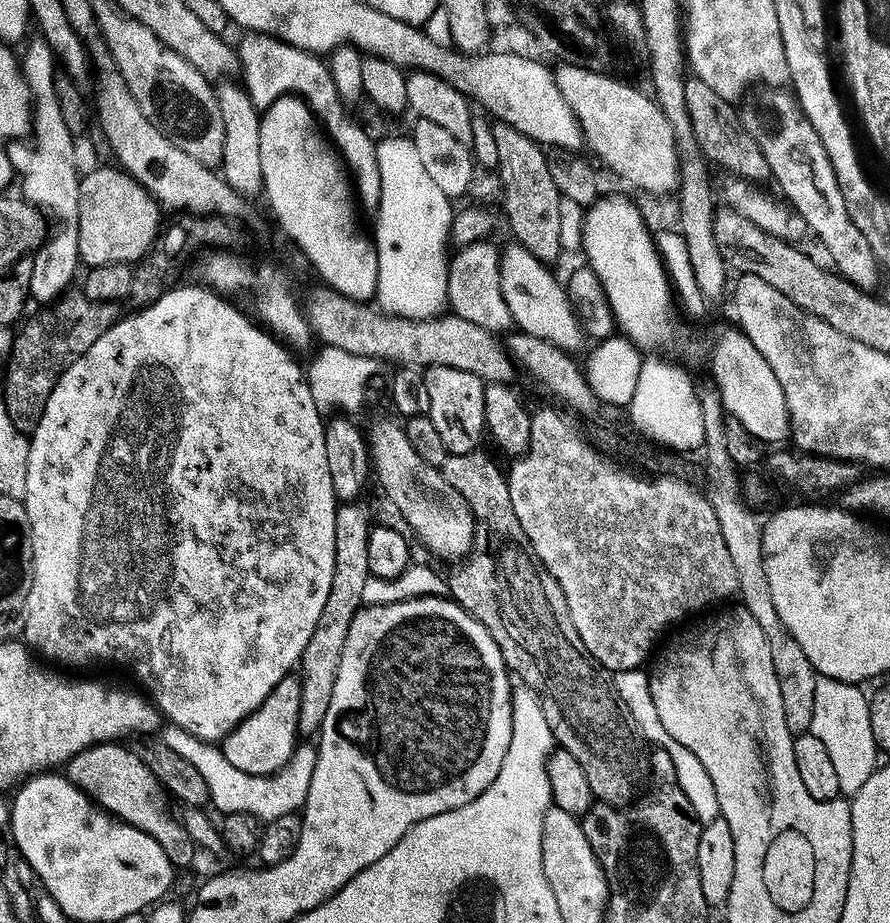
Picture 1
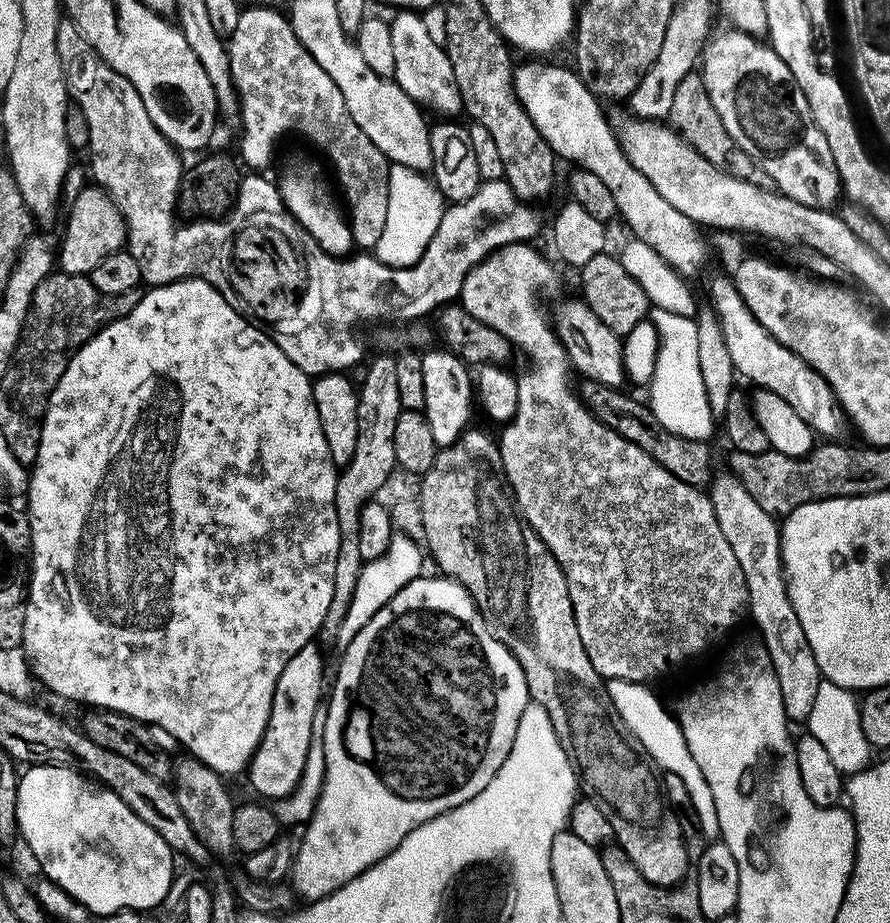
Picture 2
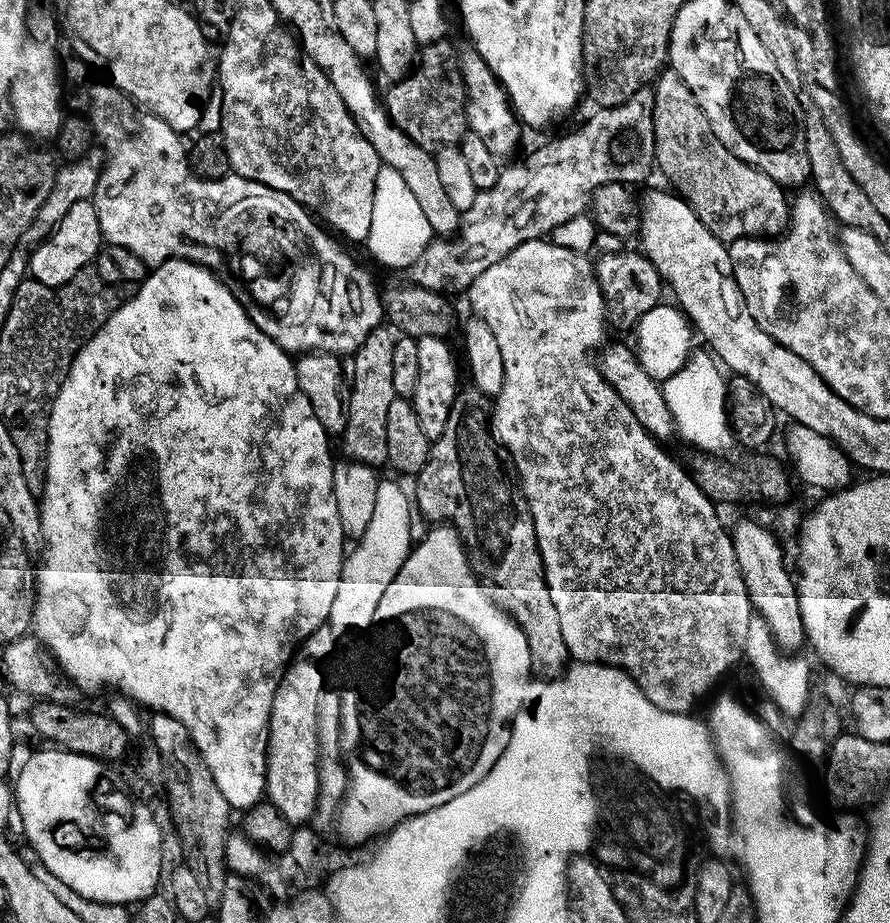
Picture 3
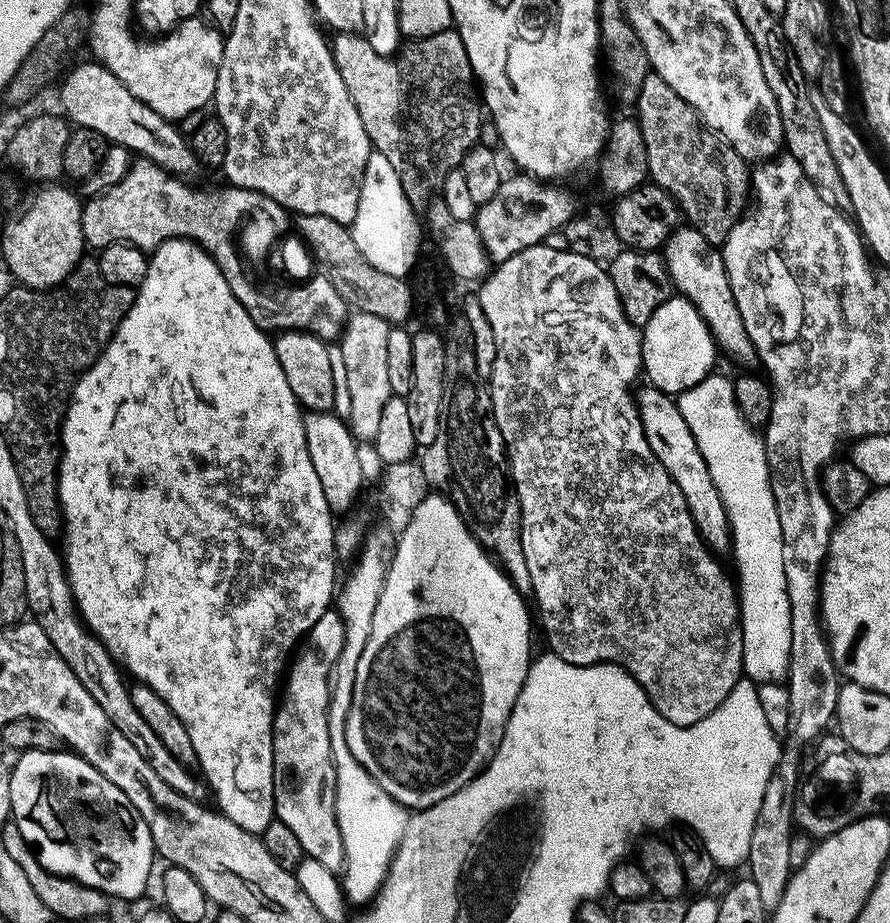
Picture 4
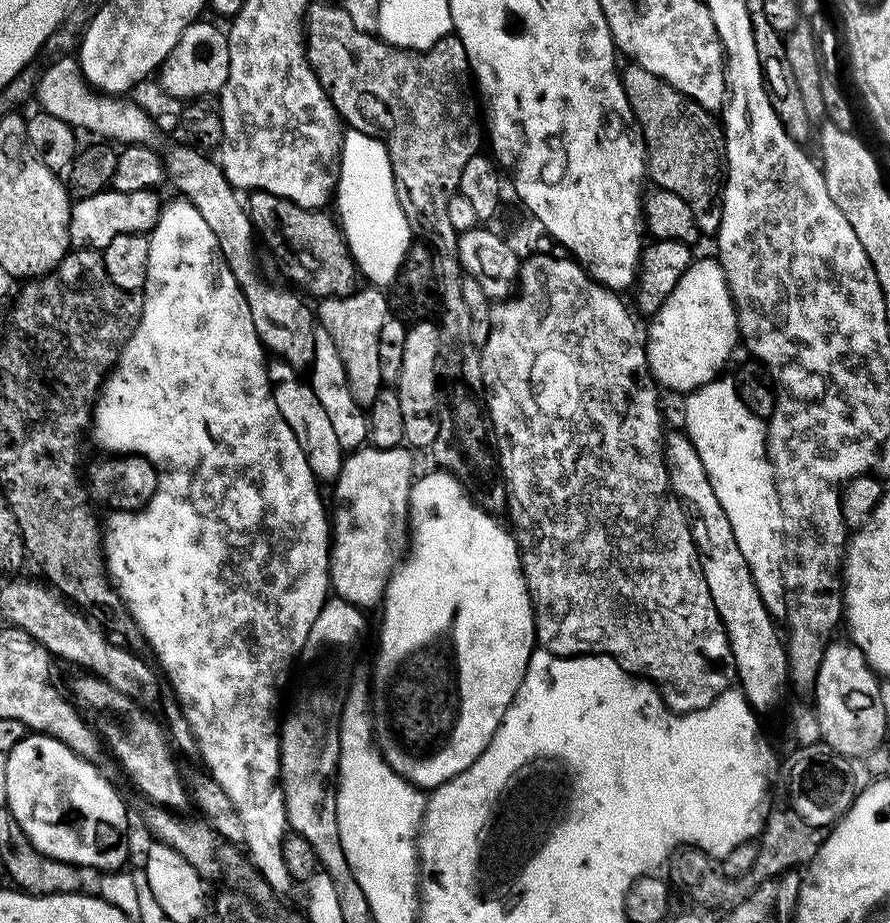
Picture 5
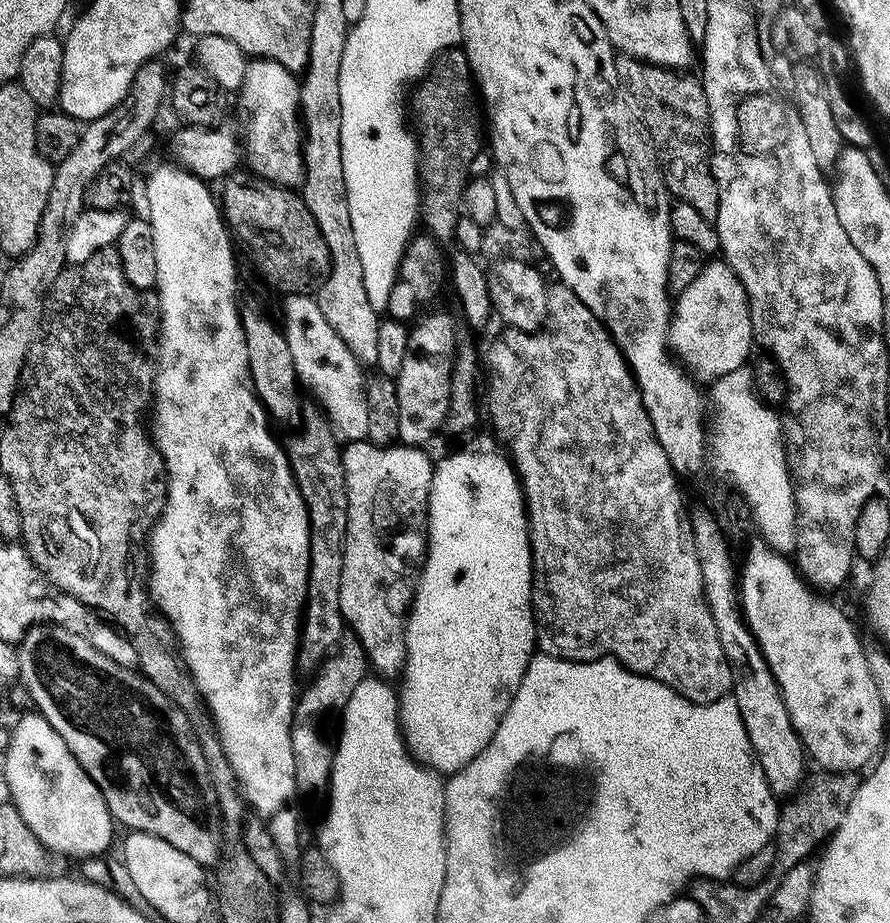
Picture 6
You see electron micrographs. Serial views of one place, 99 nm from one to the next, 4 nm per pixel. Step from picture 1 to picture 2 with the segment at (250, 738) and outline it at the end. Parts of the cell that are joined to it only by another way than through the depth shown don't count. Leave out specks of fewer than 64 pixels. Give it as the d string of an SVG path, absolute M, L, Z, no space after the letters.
M313 642L302 646L302 650L298 650L298 654L290 658L290 662L286 662L286 670L282 670L274 686L268 725L246 769L246 777L252 783L253 790L260 795L257 797L268 802L282 800L292 793L294 786L298 786L298 778L302 778L306 754L310 754L314 714L321 711L322 697L326 692L324 658L318 645L319 643Z

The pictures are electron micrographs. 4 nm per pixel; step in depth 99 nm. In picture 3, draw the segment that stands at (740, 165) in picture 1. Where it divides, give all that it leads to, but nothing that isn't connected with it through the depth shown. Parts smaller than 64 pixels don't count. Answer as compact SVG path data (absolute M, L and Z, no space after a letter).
M661 71L654 82L654 142L656 143L656 168L664 171L677 184L679 195L687 200L688 205L698 214L698 218L723 244L731 245L736 240L749 238L776 238L789 227L790 202L784 198L785 189L770 174L758 170L753 164L747 164L738 158L714 134L706 114L702 114L702 106L698 106L698 98L690 92L690 86L682 82L677 72Z

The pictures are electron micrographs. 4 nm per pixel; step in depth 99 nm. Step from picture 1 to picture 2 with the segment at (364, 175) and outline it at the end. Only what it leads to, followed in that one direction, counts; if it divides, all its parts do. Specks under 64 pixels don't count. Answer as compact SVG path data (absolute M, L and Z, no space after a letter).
M245 7L238 18L238 27L234 34L227 37L228 57L230 58L230 74L236 87L238 101L238 121L240 120L240 152L239 159L248 170L264 170L276 152L276 140L283 138L287 132L297 132L305 136L318 151L324 152L326 159L332 163L336 171L336 180L340 183L339 195L344 195L346 219L352 227L352 242L357 249L375 249L378 238L382 238L382 229L386 227L386 210L390 207L390 186L388 170L390 161L358 130L358 122L350 118L350 110L346 110L346 102L342 98L342 90L334 86L334 78L314 62L314 58L302 46L302 42L294 34L289 17L272 8Z

